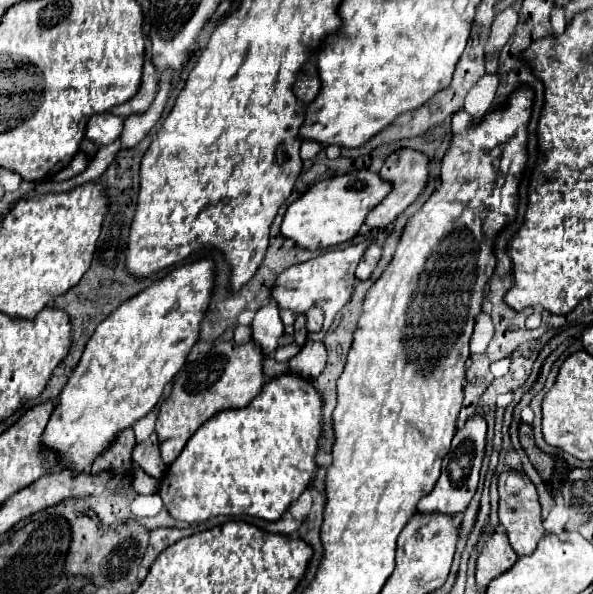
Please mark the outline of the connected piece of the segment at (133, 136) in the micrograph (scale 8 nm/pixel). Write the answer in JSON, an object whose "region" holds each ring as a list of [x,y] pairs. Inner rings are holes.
{"region":[[[165,72],[165,76],[159,82],[159,92],[155,96],[155,102],[151,104],[151,108],[145,114],[141,114],[141,116],[129,116],[125,120],[125,130],[121,134],[123,148],[133,148],[135,144],[139,144],[149,134],[149,130],[157,124],[157,120],[161,118],[161,114],[165,110],[173,76],[175,76],[175,72]]]}

